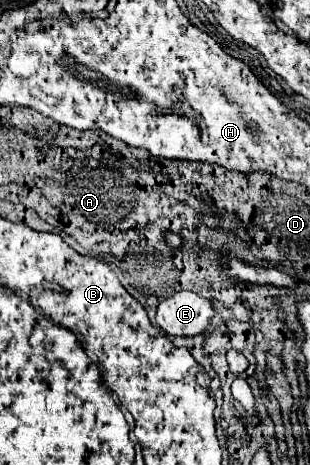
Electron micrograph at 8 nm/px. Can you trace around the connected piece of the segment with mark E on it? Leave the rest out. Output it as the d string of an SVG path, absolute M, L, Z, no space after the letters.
M179 291L159 303L155 321L167 335L201 335L215 313L209 299L193 291Z

